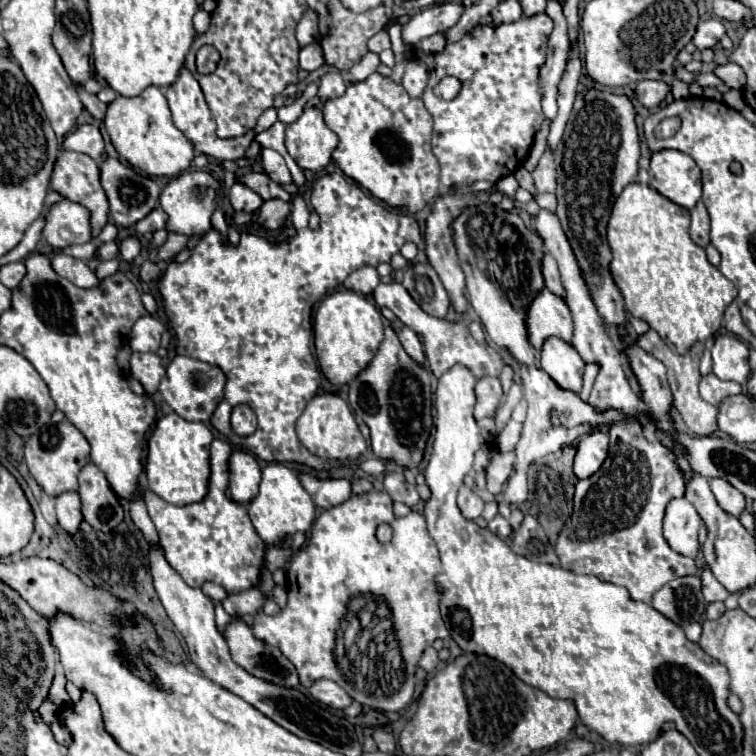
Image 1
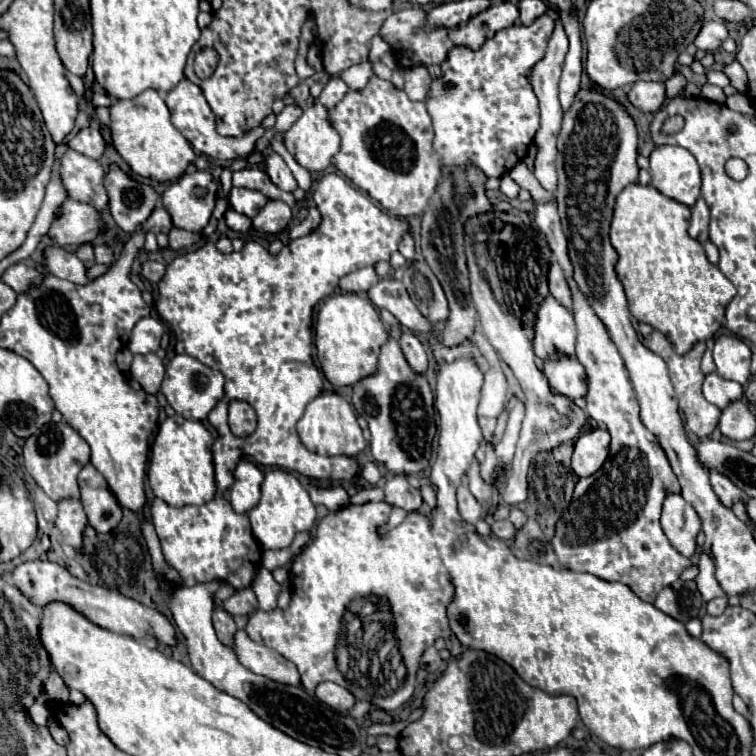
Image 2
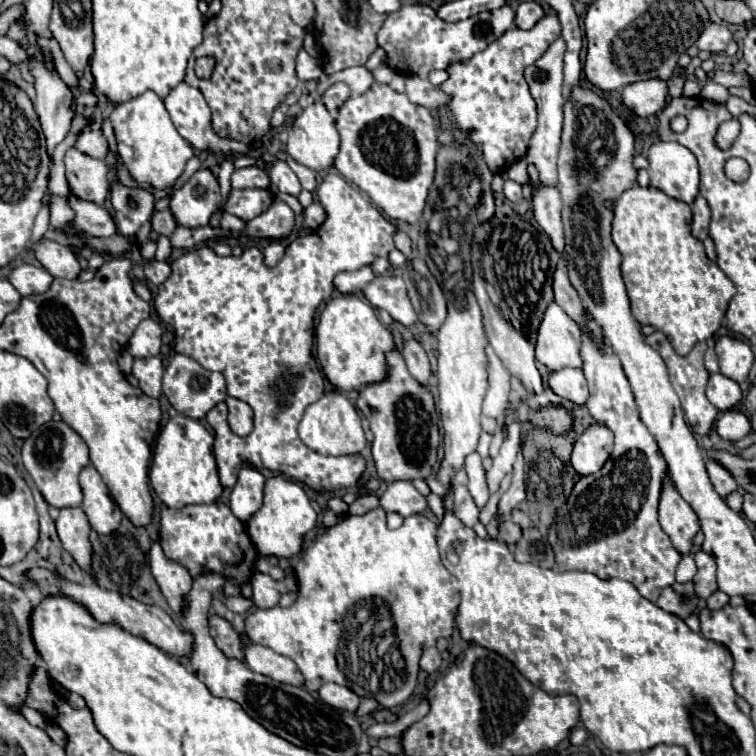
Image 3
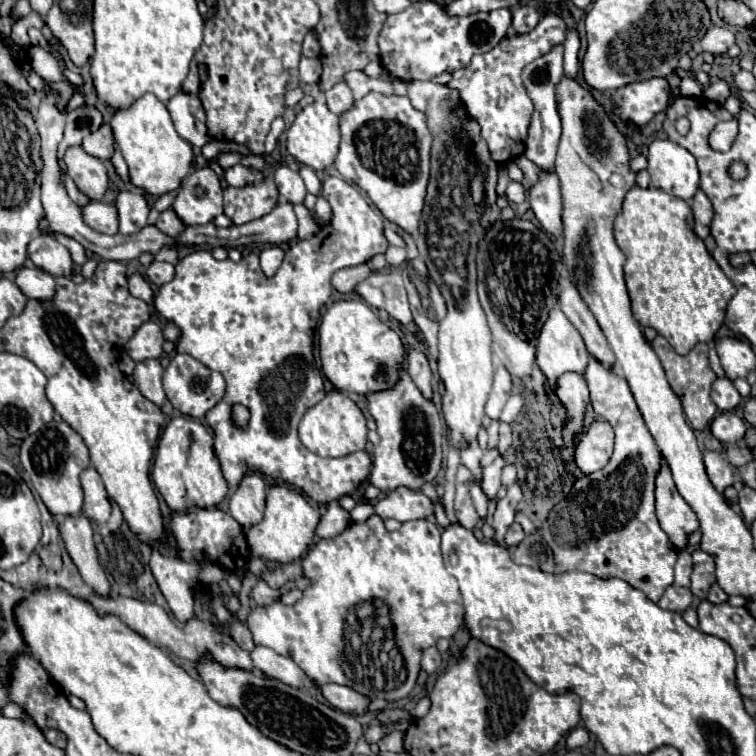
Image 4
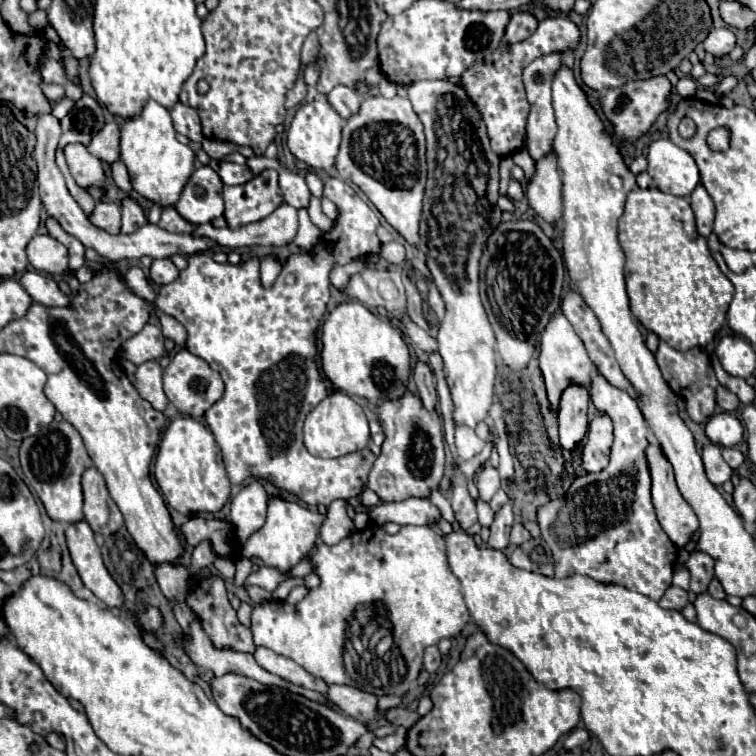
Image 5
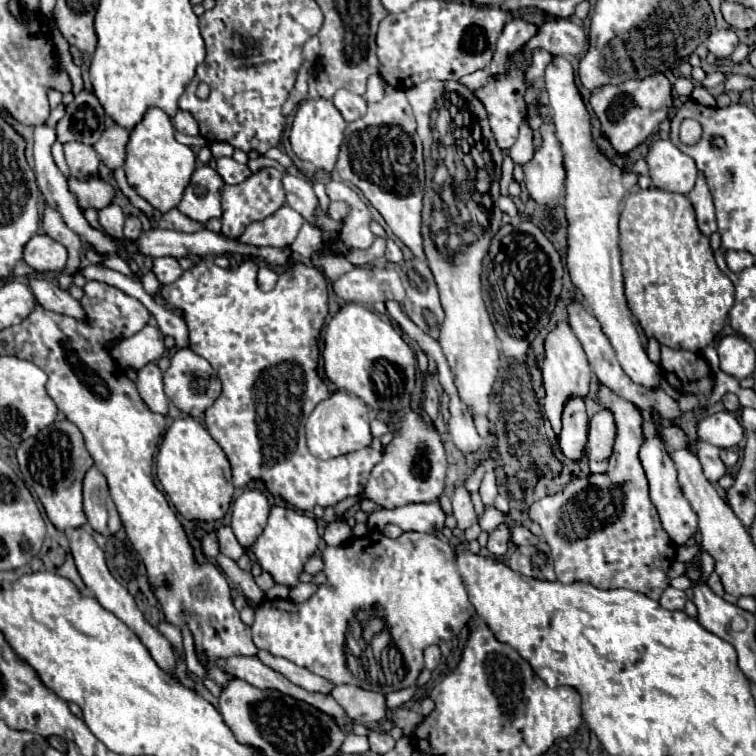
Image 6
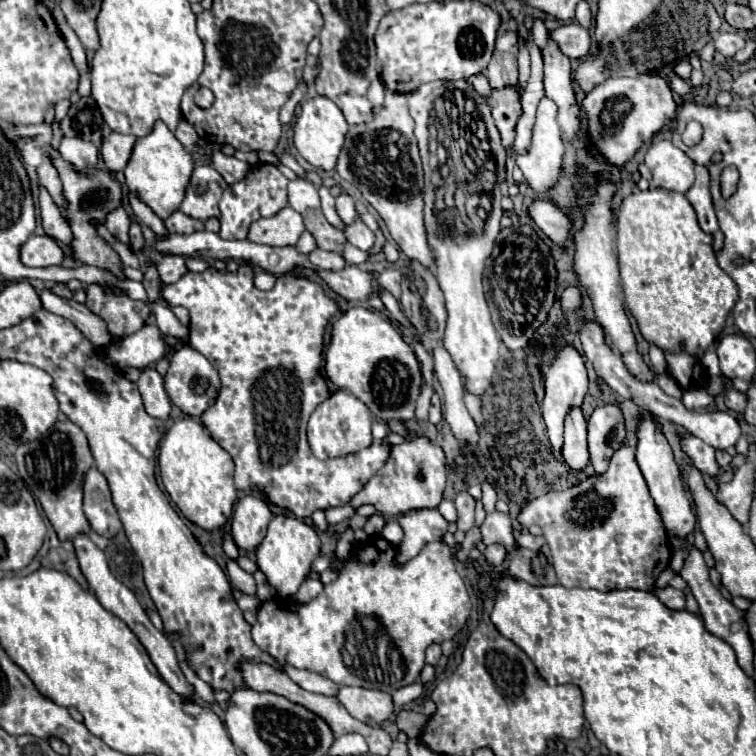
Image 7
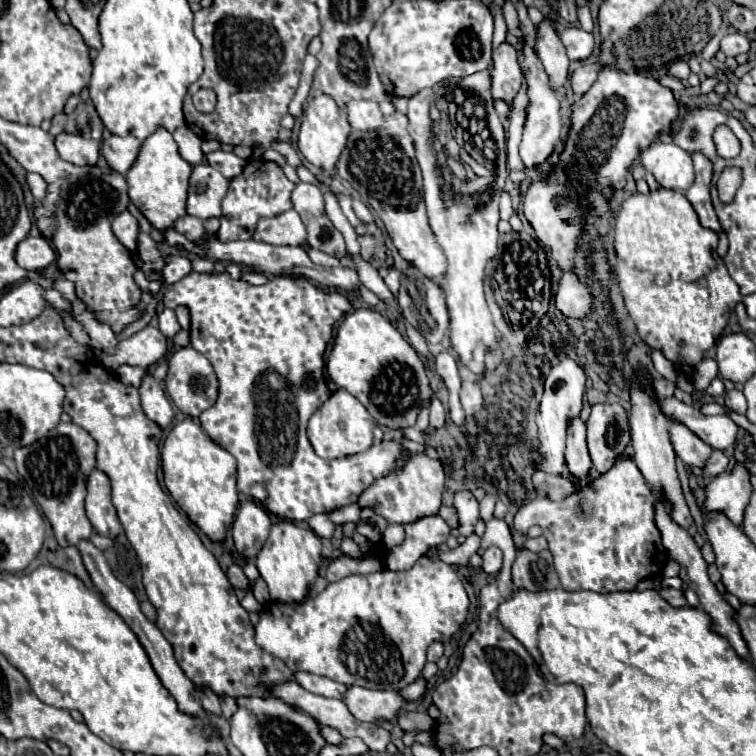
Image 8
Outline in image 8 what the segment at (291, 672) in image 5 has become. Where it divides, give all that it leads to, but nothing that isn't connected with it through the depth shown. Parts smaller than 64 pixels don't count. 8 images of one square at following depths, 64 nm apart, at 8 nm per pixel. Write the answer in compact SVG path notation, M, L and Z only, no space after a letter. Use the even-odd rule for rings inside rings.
M296 672L294 678L308 692L320 694L320 696L326 696L326 698L338 698L338 700L342 700L344 698L344 690L348 690L348 686L344 686L340 682L334 682L334 680L324 678L324 676L308 674L308 672Z

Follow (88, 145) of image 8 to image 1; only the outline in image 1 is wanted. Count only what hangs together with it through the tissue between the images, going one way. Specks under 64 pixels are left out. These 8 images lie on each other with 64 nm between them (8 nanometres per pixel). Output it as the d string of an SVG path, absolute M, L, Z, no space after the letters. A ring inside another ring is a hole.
M62 150L60 158L56 160L56 166L54 166L50 186L56 192L60 192L64 198L68 198L72 202L78 202L92 212L92 236L98 236L100 230L106 224L106 214L108 214L108 200L106 200L104 188L100 186L100 168L98 168L98 164L92 158L88 158L86 154Z

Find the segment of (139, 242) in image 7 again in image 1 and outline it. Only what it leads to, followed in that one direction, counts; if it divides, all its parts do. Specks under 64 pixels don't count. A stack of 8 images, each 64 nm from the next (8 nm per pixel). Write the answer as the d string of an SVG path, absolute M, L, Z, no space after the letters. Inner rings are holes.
M108 158L102 168L100 168L100 180L102 186L106 190L108 202L110 202L110 214L114 218L116 224L130 228L134 226L140 218L144 218L146 214L150 214L150 210L154 206L158 206L158 198L160 198L160 186L150 180L148 176L142 176L140 172L136 172L130 166L124 166L120 160L116 158Z

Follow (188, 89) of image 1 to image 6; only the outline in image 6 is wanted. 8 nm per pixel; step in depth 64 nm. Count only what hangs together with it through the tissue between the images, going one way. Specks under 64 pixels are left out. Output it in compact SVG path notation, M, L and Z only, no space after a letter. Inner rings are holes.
M178 110L178 114L174 116L174 128L180 132L180 134L186 134L186 136L196 136L198 134L198 124L196 120L192 118L192 114L184 112L184 110Z

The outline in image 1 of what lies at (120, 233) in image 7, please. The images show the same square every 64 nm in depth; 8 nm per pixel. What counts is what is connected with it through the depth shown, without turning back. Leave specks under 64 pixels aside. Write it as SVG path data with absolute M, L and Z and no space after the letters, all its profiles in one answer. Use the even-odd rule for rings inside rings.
M70 200L54 204L48 212L42 236L52 248L66 248L88 242L92 238L90 210Z

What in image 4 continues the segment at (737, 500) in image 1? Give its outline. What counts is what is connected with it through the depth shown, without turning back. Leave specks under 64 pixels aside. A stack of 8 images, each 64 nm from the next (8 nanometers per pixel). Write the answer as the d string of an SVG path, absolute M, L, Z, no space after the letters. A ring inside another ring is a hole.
M706 450L704 452L704 466L706 466L706 472L708 472L710 482L714 484L714 488L718 492L724 492L726 486L732 486L734 484L732 466L726 462L726 458L720 452Z

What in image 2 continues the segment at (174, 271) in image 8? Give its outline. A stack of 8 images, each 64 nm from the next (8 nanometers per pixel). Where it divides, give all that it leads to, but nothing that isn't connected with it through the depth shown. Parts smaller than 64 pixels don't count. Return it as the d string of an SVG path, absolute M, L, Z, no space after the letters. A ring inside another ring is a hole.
M148 260L148 262L144 262L144 266L142 266L142 276L144 276L148 282L160 282L160 278L164 276L164 270L166 270L164 264L154 262L154 260Z

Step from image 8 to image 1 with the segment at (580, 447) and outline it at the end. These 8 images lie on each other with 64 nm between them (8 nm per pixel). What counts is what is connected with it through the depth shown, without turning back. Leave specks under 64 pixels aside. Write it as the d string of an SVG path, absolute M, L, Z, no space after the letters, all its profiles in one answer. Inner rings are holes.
M548 338L542 348L542 370L562 388L580 394L584 362L580 354L558 338Z

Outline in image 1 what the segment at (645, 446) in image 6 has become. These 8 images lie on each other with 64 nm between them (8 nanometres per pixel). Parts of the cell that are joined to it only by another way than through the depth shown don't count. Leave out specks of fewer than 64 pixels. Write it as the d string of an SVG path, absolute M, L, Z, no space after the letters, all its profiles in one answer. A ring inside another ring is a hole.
M674 498L666 506L664 514L664 538L670 548L682 556L696 558L698 554L698 528L702 520L696 508L686 498Z

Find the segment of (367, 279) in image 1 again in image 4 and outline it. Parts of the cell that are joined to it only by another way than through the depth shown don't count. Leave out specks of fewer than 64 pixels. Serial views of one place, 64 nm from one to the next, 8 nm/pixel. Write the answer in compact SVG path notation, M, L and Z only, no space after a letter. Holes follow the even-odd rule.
M360 264L360 266L352 266L352 268L344 268L344 270L338 270L334 276L332 276L332 286L342 292L342 294L348 294L354 290L354 286L364 280L366 276L370 274L370 268L366 264Z

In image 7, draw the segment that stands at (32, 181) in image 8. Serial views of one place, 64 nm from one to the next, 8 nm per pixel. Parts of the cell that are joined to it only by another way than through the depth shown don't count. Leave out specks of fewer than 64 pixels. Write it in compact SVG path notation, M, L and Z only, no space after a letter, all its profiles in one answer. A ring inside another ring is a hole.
M40 186L40 216L42 216L42 226L44 232L54 238L60 244L68 244L72 240L72 232L68 228L68 222L60 216L58 206L52 202L52 196L48 194L48 190L44 190L44 186Z

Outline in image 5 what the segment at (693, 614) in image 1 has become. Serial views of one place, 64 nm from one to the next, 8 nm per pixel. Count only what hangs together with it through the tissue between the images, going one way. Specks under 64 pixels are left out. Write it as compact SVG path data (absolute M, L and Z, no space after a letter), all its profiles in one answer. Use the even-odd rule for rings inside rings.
M670 586L664 596L658 602L662 608L670 608L670 610L682 610L688 604L688 592L676 586Z

